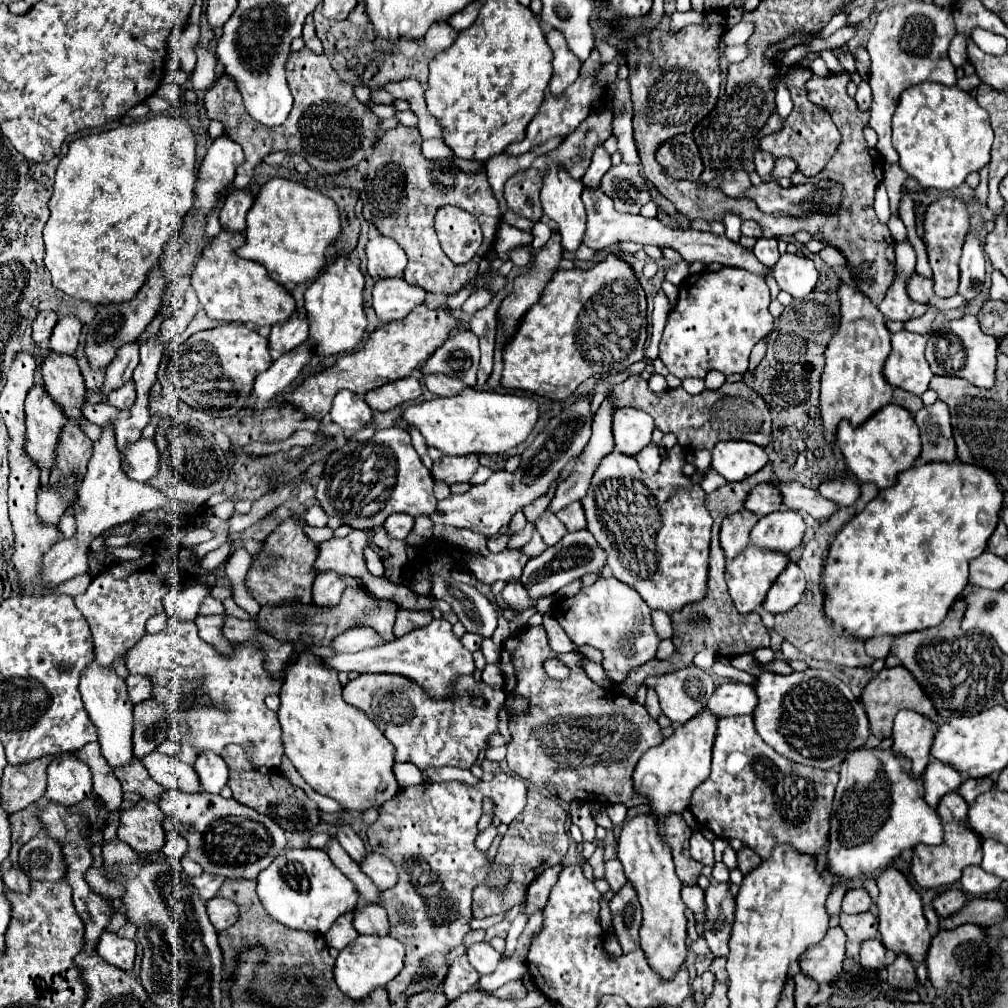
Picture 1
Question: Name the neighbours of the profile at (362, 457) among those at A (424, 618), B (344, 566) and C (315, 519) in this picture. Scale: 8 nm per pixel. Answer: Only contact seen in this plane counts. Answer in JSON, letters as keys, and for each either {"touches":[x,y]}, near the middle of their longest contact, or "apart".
{"A":"apart","B":{"touches":[363,528]},"C":{"touches":[322,508]}}

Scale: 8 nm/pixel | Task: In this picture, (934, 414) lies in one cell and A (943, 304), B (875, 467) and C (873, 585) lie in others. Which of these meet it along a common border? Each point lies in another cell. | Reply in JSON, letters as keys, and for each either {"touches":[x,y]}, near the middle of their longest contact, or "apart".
{"A":"apart","B":{"touches":[919,433]},"C":{"touches":[941,461]}}

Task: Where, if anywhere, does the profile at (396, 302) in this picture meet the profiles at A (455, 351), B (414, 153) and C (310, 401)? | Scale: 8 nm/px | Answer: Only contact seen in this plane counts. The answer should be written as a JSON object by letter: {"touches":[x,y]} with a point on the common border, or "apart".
{"A":"apart","B":{"touches":[413,284]},"C":{"touches":[405,317]}}

